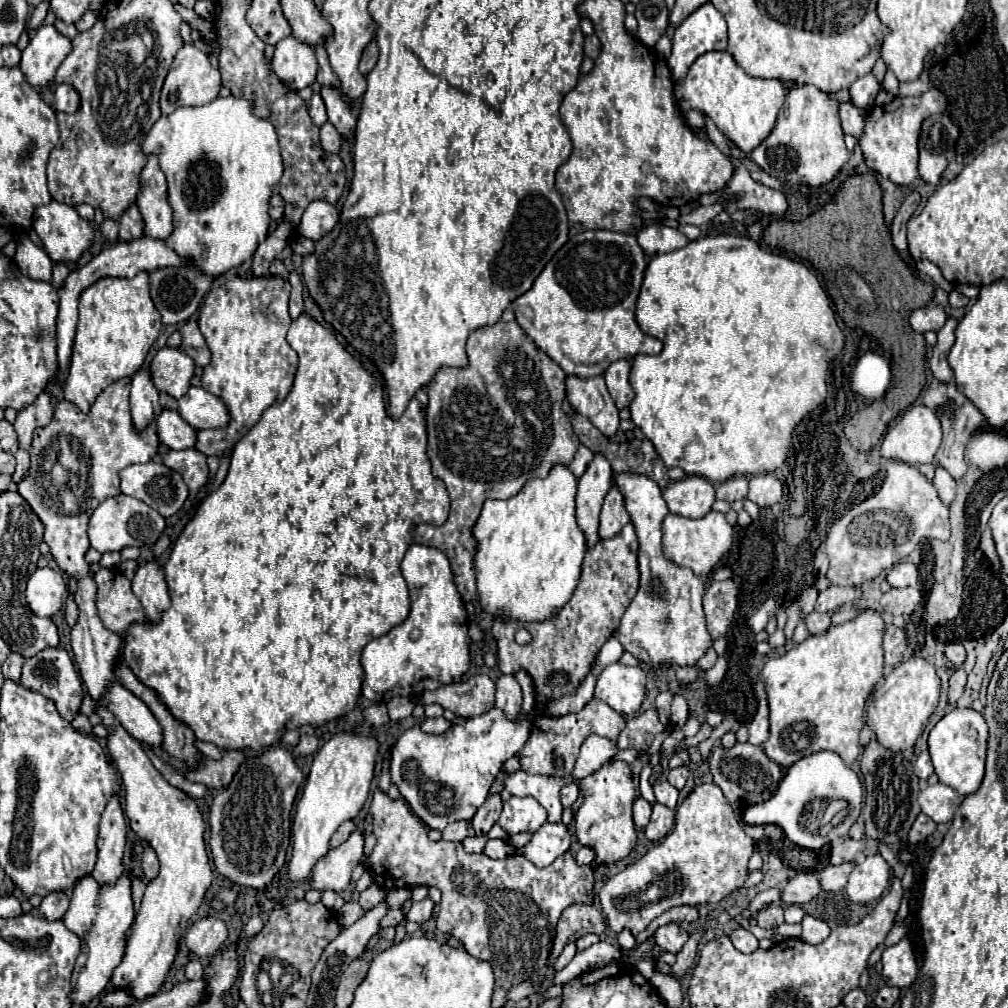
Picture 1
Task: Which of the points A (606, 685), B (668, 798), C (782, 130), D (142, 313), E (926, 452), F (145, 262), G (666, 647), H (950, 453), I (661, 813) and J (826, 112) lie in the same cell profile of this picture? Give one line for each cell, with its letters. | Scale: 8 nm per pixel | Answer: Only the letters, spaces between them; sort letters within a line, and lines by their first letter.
A
B
C J
D
E
F
G
H
I

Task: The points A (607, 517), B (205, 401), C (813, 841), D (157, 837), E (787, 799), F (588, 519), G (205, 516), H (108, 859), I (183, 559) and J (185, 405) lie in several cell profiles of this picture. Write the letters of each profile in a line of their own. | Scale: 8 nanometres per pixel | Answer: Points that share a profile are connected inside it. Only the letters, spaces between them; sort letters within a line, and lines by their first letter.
A
B J
C E
D
F
G I
H

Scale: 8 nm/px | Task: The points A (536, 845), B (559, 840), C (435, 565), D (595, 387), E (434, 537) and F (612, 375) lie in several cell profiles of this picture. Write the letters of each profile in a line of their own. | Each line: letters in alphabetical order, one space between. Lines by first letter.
A B
C
D
E
F

